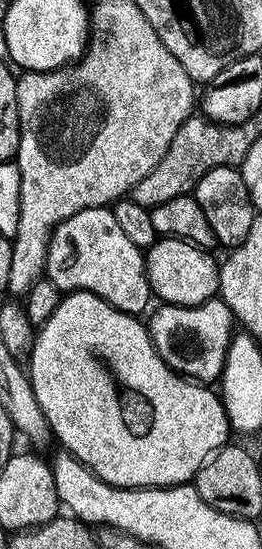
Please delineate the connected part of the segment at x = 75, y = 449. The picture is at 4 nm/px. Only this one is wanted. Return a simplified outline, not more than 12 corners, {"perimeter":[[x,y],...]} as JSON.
{"perimeter":[[63,295],[28,359],[65,451],[115,488],[193,481],[221,395],[149,327]]}

